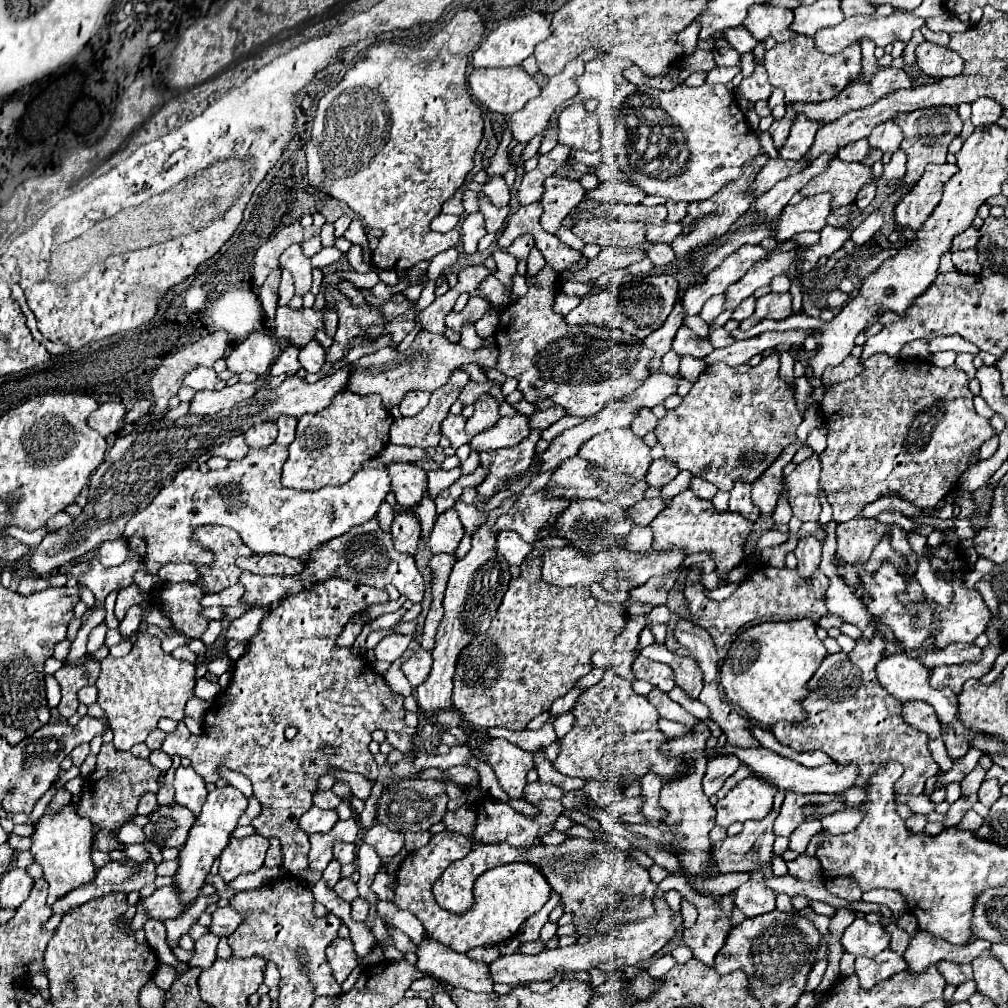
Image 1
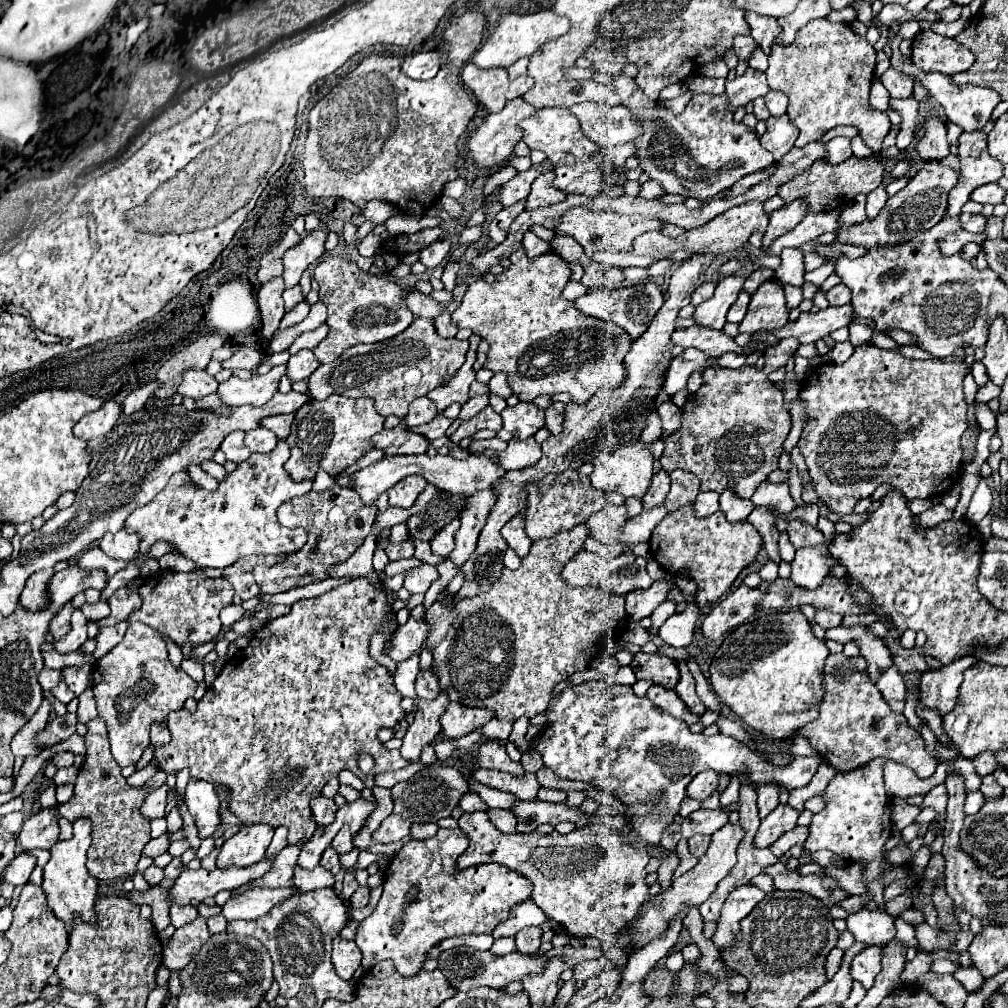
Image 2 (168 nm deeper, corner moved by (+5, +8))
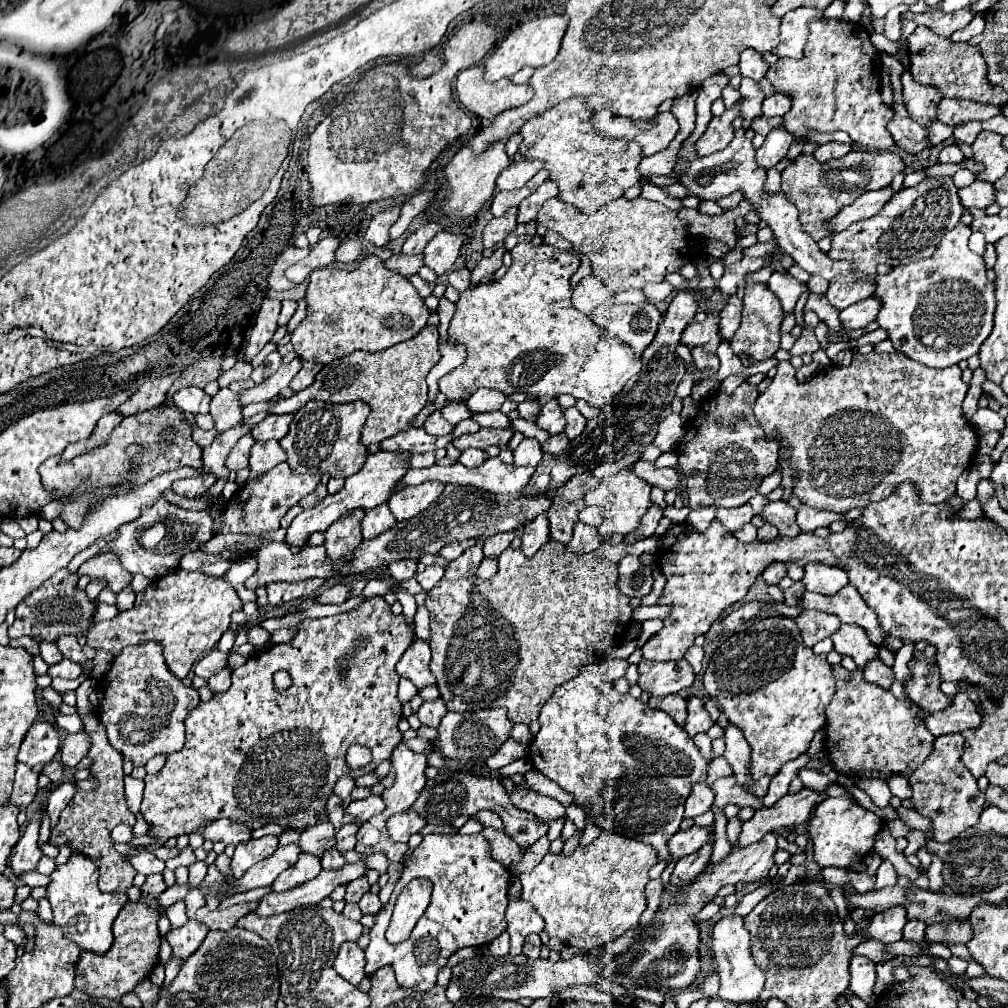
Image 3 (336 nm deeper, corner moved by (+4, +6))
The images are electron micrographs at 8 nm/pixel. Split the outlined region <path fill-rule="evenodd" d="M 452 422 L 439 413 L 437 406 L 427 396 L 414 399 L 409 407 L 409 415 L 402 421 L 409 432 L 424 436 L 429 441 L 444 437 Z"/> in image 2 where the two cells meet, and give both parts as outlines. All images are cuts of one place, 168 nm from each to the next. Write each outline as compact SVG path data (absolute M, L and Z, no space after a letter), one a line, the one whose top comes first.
M422 396L414 399L413 403L410 404L409 415L406 416L402 423L408 428L418 427L421 424L430 423L438 414L439 411L434 402L427 398L427 396Z
M439 413L438 416L431 420L430 423L421 424L418 427L409 427L409 432L426 437L429 441L440 439L445 436L446 430L452 424L447 416Z

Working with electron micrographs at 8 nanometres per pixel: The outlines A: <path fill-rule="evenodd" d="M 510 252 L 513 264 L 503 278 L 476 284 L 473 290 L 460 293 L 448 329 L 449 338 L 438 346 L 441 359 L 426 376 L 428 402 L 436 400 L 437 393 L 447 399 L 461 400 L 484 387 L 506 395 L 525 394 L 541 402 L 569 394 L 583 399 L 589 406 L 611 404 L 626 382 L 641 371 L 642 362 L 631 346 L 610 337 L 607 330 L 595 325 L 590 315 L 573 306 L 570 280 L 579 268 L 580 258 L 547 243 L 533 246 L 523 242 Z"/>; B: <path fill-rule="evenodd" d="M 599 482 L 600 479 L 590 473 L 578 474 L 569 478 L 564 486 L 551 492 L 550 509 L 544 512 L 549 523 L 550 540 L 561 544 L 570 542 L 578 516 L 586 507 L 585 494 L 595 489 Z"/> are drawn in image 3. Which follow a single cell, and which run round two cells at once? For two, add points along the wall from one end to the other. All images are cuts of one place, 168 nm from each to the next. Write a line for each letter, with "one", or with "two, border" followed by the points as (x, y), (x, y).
A: two, border (449, 338), (465, 348), (466, 357), (438, 381), (440, 392)
B: one

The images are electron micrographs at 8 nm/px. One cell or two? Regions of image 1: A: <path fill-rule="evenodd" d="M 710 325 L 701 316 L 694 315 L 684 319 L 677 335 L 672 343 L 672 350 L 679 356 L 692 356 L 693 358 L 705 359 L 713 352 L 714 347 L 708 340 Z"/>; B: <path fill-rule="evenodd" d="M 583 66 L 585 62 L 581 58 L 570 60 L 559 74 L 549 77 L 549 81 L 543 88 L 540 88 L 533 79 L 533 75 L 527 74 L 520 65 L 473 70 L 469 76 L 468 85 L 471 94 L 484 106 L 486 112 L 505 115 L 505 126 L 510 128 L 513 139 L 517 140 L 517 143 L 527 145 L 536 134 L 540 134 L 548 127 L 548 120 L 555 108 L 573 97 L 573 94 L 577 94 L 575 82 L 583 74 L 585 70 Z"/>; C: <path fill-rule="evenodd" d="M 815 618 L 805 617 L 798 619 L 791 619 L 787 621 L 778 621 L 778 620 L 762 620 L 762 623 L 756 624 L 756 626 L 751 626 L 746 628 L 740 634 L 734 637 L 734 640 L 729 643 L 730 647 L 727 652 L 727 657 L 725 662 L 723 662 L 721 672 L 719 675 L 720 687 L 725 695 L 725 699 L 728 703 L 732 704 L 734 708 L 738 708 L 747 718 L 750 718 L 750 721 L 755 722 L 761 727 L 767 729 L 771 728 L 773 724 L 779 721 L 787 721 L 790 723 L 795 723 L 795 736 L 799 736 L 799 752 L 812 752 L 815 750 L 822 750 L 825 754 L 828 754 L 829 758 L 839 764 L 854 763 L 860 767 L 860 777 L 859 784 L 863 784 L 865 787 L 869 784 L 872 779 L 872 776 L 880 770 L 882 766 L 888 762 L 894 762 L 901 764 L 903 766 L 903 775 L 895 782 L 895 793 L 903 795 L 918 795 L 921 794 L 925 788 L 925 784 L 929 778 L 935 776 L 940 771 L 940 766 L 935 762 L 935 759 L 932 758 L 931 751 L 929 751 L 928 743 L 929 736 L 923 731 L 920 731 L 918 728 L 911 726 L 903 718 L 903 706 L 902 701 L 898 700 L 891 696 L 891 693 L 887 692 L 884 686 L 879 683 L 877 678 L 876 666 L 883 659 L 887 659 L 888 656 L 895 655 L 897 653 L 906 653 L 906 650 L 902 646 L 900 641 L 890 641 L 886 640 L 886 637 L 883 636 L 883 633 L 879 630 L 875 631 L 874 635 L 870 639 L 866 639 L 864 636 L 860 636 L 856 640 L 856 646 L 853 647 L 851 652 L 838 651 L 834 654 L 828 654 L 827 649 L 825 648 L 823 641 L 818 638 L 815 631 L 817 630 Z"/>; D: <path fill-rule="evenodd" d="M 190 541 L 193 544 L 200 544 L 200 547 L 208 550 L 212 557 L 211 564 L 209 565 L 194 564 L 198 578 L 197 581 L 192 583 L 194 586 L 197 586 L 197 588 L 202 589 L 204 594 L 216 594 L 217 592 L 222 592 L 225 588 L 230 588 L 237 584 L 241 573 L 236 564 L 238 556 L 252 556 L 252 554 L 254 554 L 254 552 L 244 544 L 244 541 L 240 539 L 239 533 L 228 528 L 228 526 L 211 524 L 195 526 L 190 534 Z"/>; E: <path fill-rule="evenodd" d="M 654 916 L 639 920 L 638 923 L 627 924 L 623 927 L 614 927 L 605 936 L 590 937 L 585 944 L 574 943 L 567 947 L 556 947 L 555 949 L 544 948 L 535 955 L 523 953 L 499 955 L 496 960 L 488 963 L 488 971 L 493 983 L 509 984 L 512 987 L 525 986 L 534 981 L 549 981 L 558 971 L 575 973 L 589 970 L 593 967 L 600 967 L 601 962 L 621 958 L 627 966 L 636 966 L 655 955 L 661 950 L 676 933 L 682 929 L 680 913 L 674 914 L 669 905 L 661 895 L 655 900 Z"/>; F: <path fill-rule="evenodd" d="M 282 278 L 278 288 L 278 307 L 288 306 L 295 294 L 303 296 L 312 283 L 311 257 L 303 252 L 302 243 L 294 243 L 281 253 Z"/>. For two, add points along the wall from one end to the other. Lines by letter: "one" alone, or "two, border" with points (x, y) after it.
A: two, border (684, 324), (697, 335), (707, 338)
B: two, border (540, 88), (539, 93), (535, 97), (529, 99), (516, 111), (505, 115)
C: two, border (828, 654), (807, 680), (808, 692), (799, 702), (805, 715), (795, 723)
D: one
E: one
F: two, border (282, 269), (285, 269), (291, 275), (293, 290), (296, 293)

